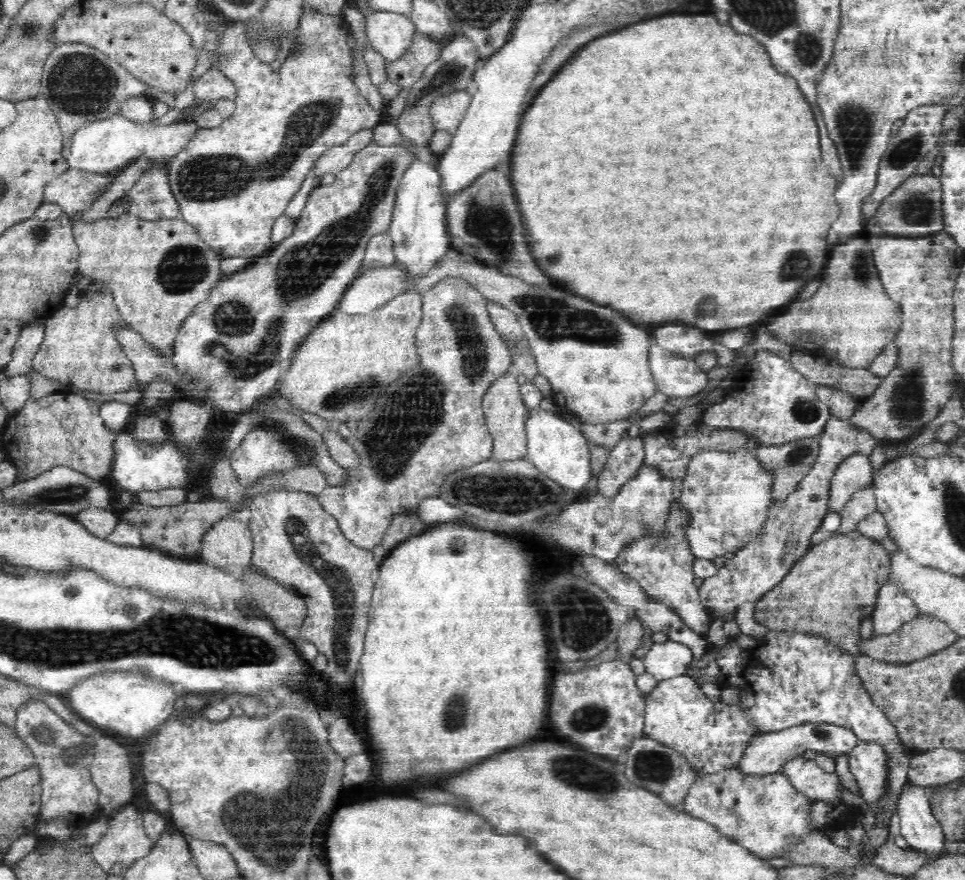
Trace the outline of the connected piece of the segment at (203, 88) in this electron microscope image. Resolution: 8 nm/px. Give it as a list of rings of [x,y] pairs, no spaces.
[[[219,70],[200,76],[192,84],[195,101],[199,102],[199,104],[210,102],[210,104],[215,105],[220,98],[235,100],[238,91],[237,84],[226,78],[226,75],[220,73]]]

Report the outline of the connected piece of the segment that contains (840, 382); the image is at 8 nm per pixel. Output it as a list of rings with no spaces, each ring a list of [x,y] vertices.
[[[793,350],[789,361],[804,378],[817,385],[850,393],[855,398],[869,397],[882,382],[883,377],[864,368],[848,368],[833,358],[814,357],[809,353]]]

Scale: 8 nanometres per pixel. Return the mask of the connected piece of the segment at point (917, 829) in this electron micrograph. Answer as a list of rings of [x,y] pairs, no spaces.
[[[907,782],[905,785],[908,787],[904,787],[901,790],[897,807],[897,814],[900,818],[900,836],[905,838],[910,849],[930,853],[930,855],[944,856],[944,852],[946,852],[944,849],[944,831],[938,819],[933,816],[933,812],[930,810],[930,800],[927,797],[926,789],[910,782]]]

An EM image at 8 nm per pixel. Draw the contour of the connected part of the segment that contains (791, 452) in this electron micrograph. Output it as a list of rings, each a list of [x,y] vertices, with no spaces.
[[[820,437],[785,442],[784,445],[758,448],[755,460],[771,476],[771,501],[780,504],[797,490],[818,458]]]

